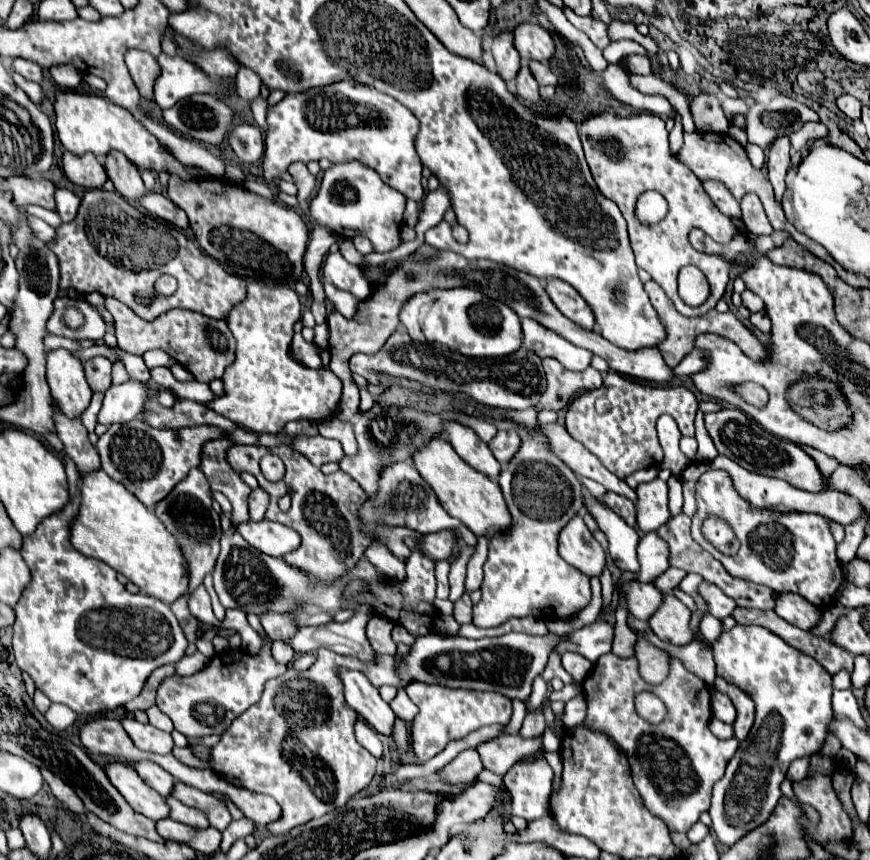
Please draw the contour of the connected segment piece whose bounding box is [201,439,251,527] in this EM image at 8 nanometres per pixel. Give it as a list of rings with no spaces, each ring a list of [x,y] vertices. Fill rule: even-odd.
[[[228,439],[212,440],[203,447],[203,461],[201,469],[207,475],[211,489],[225,493],[225,497],[233,505],[233,527],[235,523],[247,521],[249,511],[247,511],[247,497],[251,489],[241,481],[241,475],[229,467],[229,461],[225,459],[227,449],[237,443]]]

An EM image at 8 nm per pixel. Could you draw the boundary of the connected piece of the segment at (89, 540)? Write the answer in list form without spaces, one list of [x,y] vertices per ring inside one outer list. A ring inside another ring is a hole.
[[[95,471],[81,477],[81,511],[71,527],[71,543],[87,557],[97,557],[99,561],[123,573],[131,583],[151,597],[165,603],[173,603],[187,595],[189,571],[177,539],[165,531],[165,525],[157,515],[141,505],[121,483],[115,483],[105,471]]]

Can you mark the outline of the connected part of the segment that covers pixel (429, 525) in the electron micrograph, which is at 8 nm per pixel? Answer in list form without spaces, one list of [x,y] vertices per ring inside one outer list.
[[[395,463],[391,467],[385,467],[381,471],[379,487],[379,495],[375,499],[367,499],[361,509],[363,523],[373,531],[373,535],[377,531],[377,525],[407,525],[421,533],[437,533],[443,529],[457,529],[461,525],[459,519],[453,519],[443,511],[435,497],[435,491],[425,483],[425,479],[421,479],[419,471],[409,463]]]

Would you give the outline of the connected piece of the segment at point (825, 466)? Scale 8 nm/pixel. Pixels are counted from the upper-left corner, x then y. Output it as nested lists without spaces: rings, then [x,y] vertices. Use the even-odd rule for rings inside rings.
[[[799,445],[815,463],[817,463],[817,469],[821,471],[821,475],[825,475],[825,477],[829,477],[835,469],[837,469],[837,461],[835,459],[831,459],[831,457],[827,457],[825,453],[821,453],[821,451],[817,451],[817,449],[813,449],[813,447],[805,447],[805,445]]]

